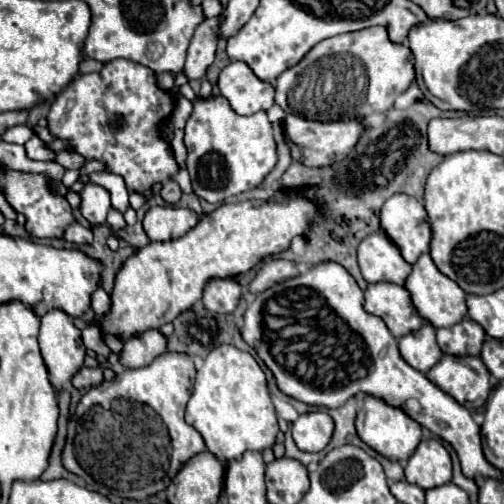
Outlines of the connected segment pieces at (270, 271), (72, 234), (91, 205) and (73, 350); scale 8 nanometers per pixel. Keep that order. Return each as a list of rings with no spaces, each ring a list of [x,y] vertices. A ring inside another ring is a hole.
[[[272,259],[268,263],[264,263],[260,267],[260,271],[256,273],[256,277],[252,279],[250,283],[250,293],[260,293],[276,283],[282,283],[290,277],[296,275],[296,267],[294,263],[290,261],[284,261],[284,259]]]
[[[74,223],[66,229],[64,239],[70,243],[78,243],[78,245],[90,245],[94,241],[94,233],[90,227],[84,227],[80,223]]]
[[[86,183],[82,193],[82,215],[90,223],[106,223],[106,215],[110,211],[110,193],[102,185]]]
[[[60,309],[48,311],[42,317],[40,351],[50,373],[50,381],[58,391],[82,367],[86,347],[80,333],[82,331],[72,323],[72,317]]]

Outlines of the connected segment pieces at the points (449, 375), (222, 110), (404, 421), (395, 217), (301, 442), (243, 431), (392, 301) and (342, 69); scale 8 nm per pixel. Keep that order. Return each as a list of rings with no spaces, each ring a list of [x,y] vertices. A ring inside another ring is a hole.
[[[444,355],[426,375],[468,411],[480,409],[490,395],[490,373],[480,357]]]
[[[222,95],[216,99],[196,99],[192,105],[194,111],[184,127],[184,145],[188,151],[186,169],[194,193],[208,203],[222,203],[226,197],[256,189],[276,165],[276,141],[266,113],[258,111],[250,117],[236,115]]]
[[[368,395],[364,399],[360,415],[362,415],[362,425],[358,427],[360,439],[370,449],[374,449],[376,453],[384,455],[390,461],[406,461],[414,453],[416,445],[422,439],[422,427],[420,427],[420,423],[416,423],[414,419],[410,419],[402,409],[394,409],[394,407],[386,405],[382,399],[376,399],[376,397]]]
[[[396,193],[382,205],[380,227],[408,263],[430,249],[430,225],[426,223],[424,205],[410,195]]]
[[[326,411],[304,413],[292,423],[292,437],[296,445],[308,453],[322,451],[330,443],[332,431],[334,421]]]
[[[234,345],[212,349],[204,359],[204,367],[196,375],[192,397],[186,405],[186,423],[202,435],[208,451],[222,463],[240,459],[244,451],[272,447],[280,427],[268,395],[264,371],[256,359]]]
[[[386,281],[366,287],[364,309],[370,315],[380,317],[396,339],[420,329],[426,323],[416,315],[408,291],[400,285]]]
[[[368,27],[336,35],[314,45],[304,59],[286,69],[276,81],[276,105],[286,113],[310,121],[364,121],[372,113],[384,113],[394,99],[414,81],[412,51],[388,39],[384,27]]]

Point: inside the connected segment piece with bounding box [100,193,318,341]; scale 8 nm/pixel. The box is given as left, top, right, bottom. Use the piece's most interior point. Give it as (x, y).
(160, 281)

